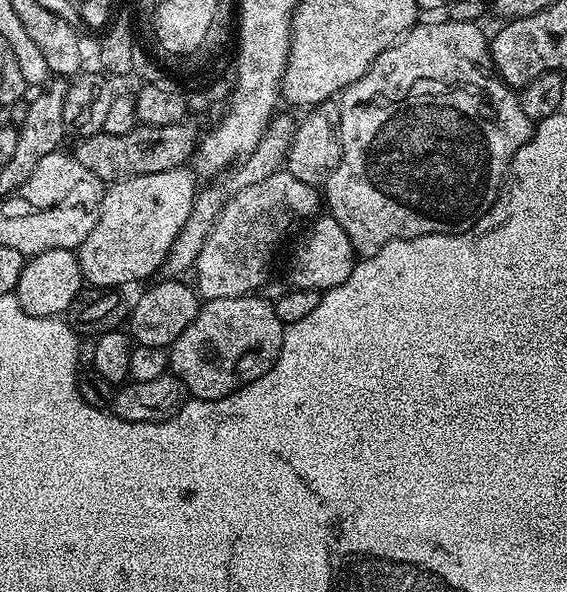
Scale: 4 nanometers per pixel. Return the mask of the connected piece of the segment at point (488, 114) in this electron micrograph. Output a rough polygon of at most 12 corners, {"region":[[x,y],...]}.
{"region":[[419,22],[340,93],[355,253],[456,234],[534,135],[490,40]]}

